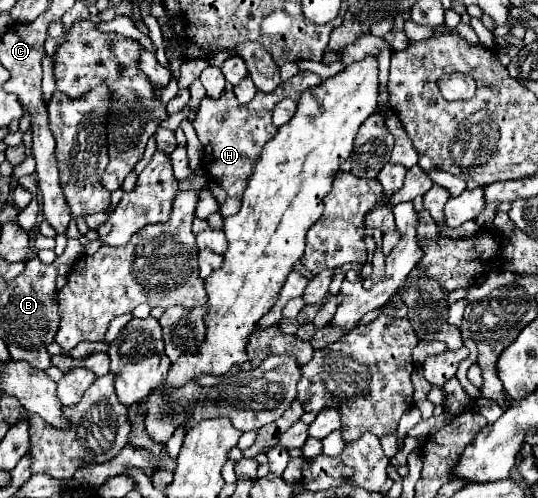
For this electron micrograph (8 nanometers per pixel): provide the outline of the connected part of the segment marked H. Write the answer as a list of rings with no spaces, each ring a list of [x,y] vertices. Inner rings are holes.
[[[301,72],[293,76],[289,82],[283,82],[275,92],[265,94],[257,92],[255,98],[249,104],[239,104],[233,92],[221,94],[221,98],[213,100],[205,96],[201,104],[197,106],[197,114],[193,120],[193,128],[205,148],[205,172],[215,178],[215,182],[225,188],[227,200],[221,206],[221,216],[227,218],[231,214],[237,214],[241,208],[241,190],[245,190],[245,182],[249,182],[249,172],[253,172],[253,166],[257,164],[257,158],[267,144],[277,134],[277,128],[271,122],[271,112],[283,96],[291,96],[293,100],[299,100],[301,92],[317,86],[321,78],[312,72]]]

